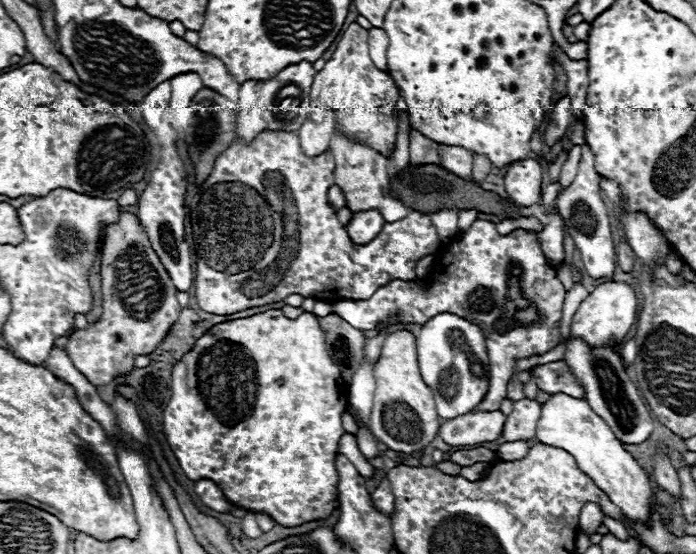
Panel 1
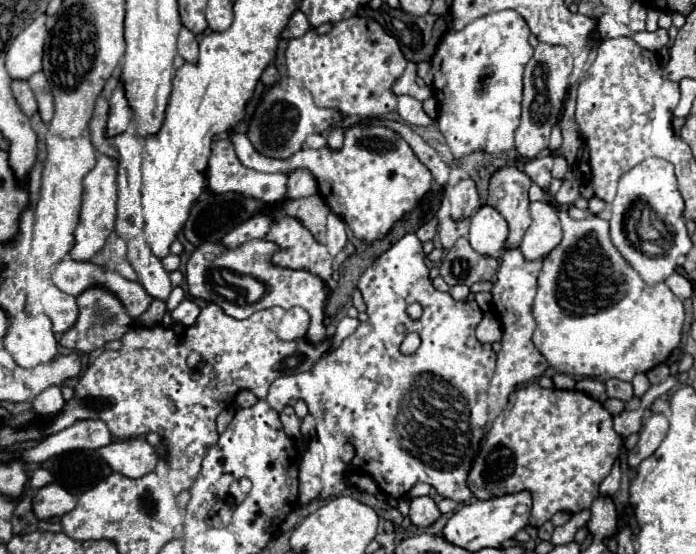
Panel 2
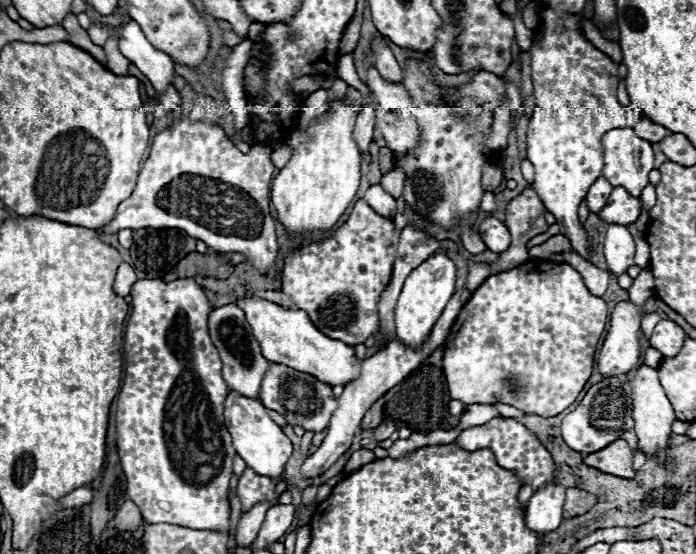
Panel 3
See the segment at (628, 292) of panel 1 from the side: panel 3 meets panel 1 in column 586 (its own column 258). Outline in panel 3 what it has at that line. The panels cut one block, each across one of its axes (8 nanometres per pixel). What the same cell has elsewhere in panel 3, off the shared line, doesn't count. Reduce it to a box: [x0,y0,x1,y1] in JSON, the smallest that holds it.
[234,294,360,386]

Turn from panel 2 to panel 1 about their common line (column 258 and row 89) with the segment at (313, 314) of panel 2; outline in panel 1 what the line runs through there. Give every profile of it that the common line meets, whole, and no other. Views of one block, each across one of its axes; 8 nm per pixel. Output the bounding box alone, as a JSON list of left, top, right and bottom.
[236,62,316,144]

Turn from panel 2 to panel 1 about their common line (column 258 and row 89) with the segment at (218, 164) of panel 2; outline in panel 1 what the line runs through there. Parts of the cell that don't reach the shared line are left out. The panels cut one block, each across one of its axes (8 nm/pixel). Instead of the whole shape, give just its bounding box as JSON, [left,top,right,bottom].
[170,72,204,126]

